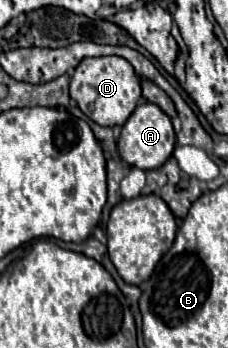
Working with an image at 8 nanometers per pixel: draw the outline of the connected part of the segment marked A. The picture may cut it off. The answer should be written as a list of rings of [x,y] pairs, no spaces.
[[[151,103],[139,105],[131,113],[127,123],[123,125],[123,131],[121,131],[121,137],[117,141],[117,147],[119,147],[121,159],[125,163],[129,163],[131,167],[139,167],[143,171],[161,167],[171,157],[173,147],[175,147],[175,131],[173,131],[171,119],[157,105],[151,105]]]

